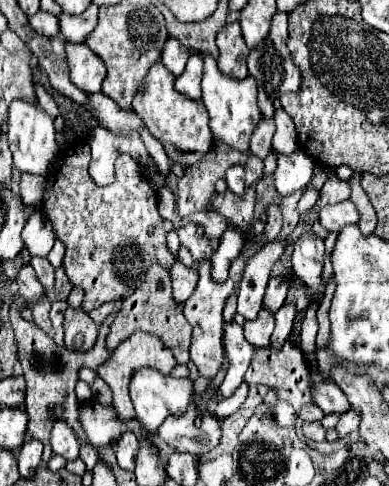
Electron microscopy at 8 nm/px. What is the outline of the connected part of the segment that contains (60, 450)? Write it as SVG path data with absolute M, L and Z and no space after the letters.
M63 422L55 424L55 430L51 432L51 446L53 454L63 456L65 460L75 460L79 456L79 440L69 426L63 426Z

